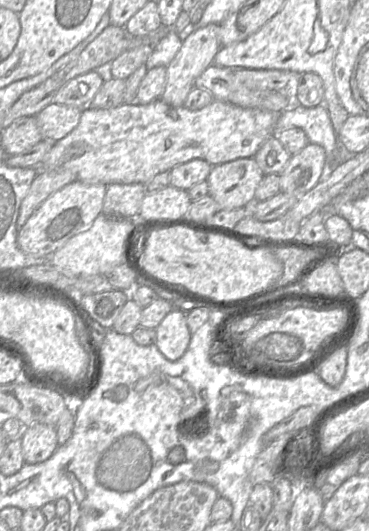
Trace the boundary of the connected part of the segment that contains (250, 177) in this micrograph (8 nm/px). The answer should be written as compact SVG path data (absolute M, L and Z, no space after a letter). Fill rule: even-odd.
M253 157L212 166L206 179L209 195L217 202L219 209L244 207L255 200L255 191L263 176Z

